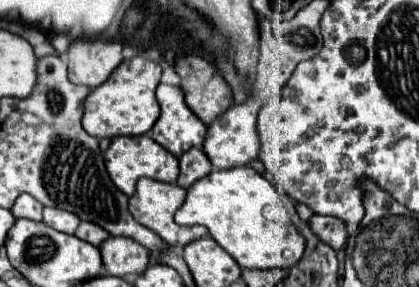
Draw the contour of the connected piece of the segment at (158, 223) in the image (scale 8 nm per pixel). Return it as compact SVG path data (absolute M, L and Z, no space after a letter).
M141 177L137 181L137 191L129 197L129 211L133 215L135 221L139 221L141 225L145 225L147 229L151 229L153 233L157 233L165 243L173 245L173 247L185 247L191 241L197 241L199 237L205 237L209 231L203 225L193 225L193 227L181 227L175 223L175 211L183 205L187 191L175 183L163 183L163 181L155 181L155 179L147 179Z

